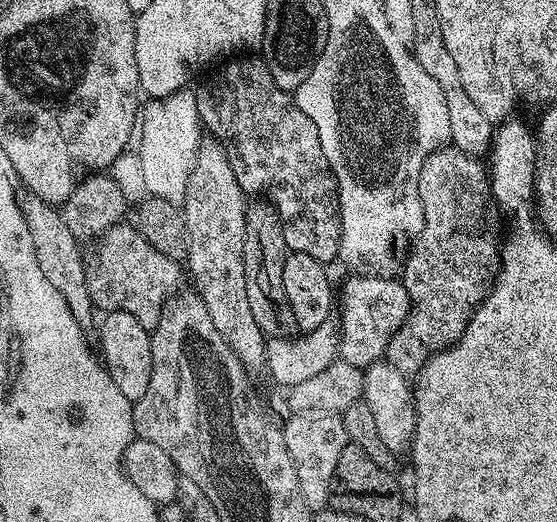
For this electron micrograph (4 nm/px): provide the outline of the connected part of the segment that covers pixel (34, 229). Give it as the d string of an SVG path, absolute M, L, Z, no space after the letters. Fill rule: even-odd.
M26 193L20 199L21 215L25 218L25 229L31 236L31 244L35 248L35 260L39 260L39 269L47 276L47 284L59 288L59 296L67 300L67 308L71 308L71 316L82 328L88 327L88 322L95 315L95 307L87 292L85 283L86 259L81 259L79 240L67 228L62 211L56 205L43 201L39 196Z

